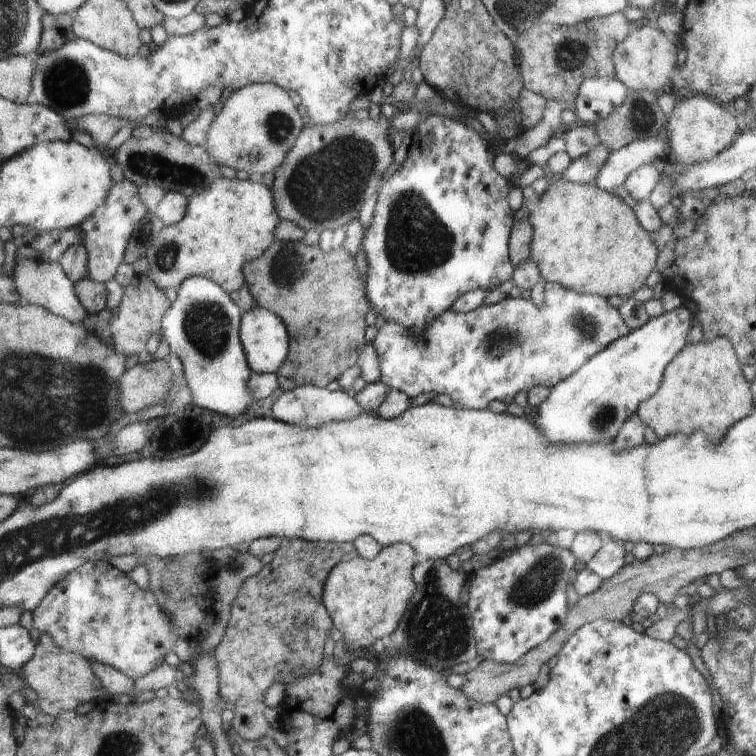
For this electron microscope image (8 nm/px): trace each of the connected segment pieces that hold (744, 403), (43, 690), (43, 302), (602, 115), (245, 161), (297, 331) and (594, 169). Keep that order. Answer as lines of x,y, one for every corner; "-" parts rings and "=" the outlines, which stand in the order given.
726,337
688,342
666,368
659,390
639,404
636,414
656,430
658,438
676,432
690,434
700,428
708,432
712,440
720,442
732,424
752,414
755,404
752,404
750,387
742,376
735,347
=
48,633
38,635
36,656
23,668
21,675
39,695
40,711
54,717
74,711
78,704
94,701
100,694
96,688
98,678
92,665
77,654
64,650
=
22,257
17,260
12,277
26,303
43,306
66,320
81,322
88,316
87,309
79,300
73,283
64,272
59,260
39,261
35,258
=
592,77
580,87
579,98
574,104
579,123
595,126
618,108
628,96
626,88
618,79
=
256,83
234,91
224,102
220,104
214,114
214,120
209,126
206,142
206,150
210,158
219,165
226,165
228,168
245,170
248,174
262,172
265,175
272,175
272,170
278,168
286,158
288,148
294,146
296,136
302,130
302,116
298,114
292,100
288,100
288,94
274,83
=
302,241
276,242
259,257
243,268
246,284
258,306
284,316
283,323
292,332
292,356
287,356
284,368
276,372
279,387
290,392
305,384
328,386
342,374
342,370
332,372
332,364
336,368
344,368
350,360
356,364
360,350
366,346
364,316
371,302
366,298
366,286
360,280
356,262
347,249
324,252
319,245
307,246
=
600,143
591,148
584,156
574,159
558,179
594,185
600,169
610,153
609,148

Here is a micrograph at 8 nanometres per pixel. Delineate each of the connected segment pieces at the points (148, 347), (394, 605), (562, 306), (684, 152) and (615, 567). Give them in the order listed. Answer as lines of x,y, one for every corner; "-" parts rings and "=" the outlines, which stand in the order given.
136,274
123,290
123,299
114,311
106,332
110,342
114,344
114,350
128,356
136,354
140,356
139,362
168,358
170,349
163,333
163,316
171,306
166,294
156,288
148,274
=
406,542
382,547
375,559
366,560
358,556
336,568
336,572
332,575
333,580
328,580
328,588
324,588
324,604
328,604
328,612
335,621
338,635
344,638
347,649
368,648
376,640
390,636
396,630
400,618
406,612
410,596
415,596
416,585
415,580
412,580
412,568
414,568
414,550
=
546,281
542,305
534,304
531,298
507,296
500,302
483,304
469,313
448,310
437,317
420,337
412,337
401,324
386,322
370,343
371,351
379,360
379,381
390,389
401,390
409,398
423,392
448,394
464,409
486,409
492,400
509,405
520,390
528,392
538,384
544,384
550,389
555,387
616,339
630,334
628,327
619,310
608,304
608,298
574,292
561,284
=
706,95
680,98
667,122
666,138
671,142
669,160
675,164
689,167
715,159
720,152
735,142
738,134
736,118
726,110
726,106
716,104
=
601,534
599,537
601,540
600,550
584,568
595,572
603,579
609,579
622,570
625,565
624,556
626,556
626,551
622,541
612,540
605,534

